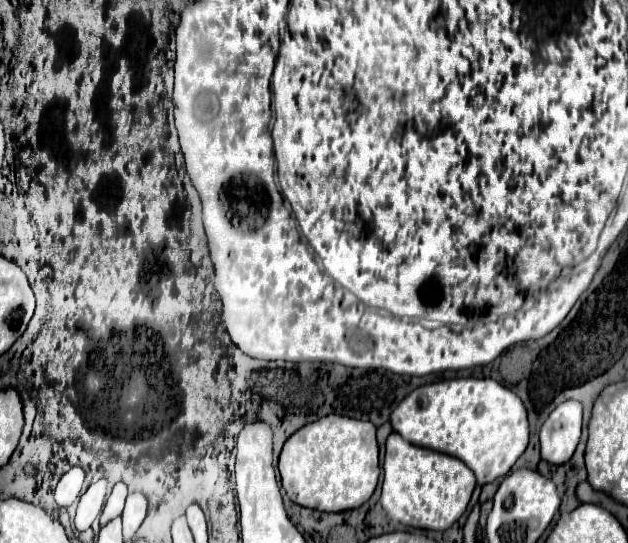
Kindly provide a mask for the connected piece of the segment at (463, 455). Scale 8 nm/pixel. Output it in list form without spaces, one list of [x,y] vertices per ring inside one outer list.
[[[473,377],[447,379],[417,387],[391,413],[391,427],[395,433],[399,433],[405,441],[413,445],[427,447],[461,459],[475,473],[479,485],[491,483],[497,477],[507,475],[529,443],[529,421],[521,399],[493,379],[473,379]]]

